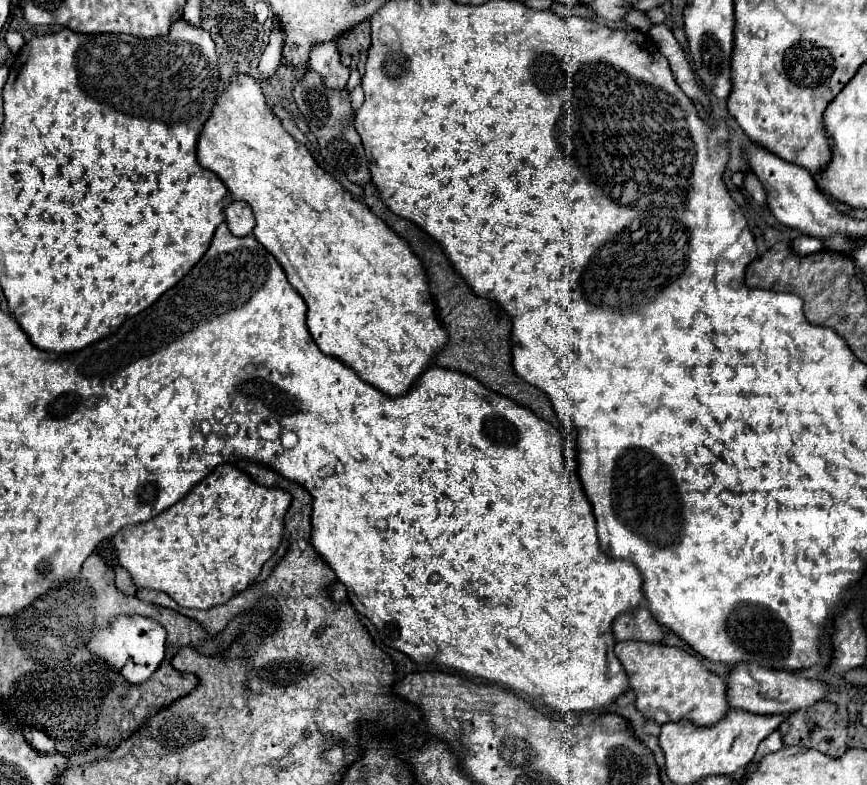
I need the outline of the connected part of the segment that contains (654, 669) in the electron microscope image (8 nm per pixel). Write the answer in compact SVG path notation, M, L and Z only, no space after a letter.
M629 640L617 642L615 656L627 674L629 688L635 694L637 710L657 724L689 718L697 726L709 726L731 708L727 704L725 682L717 674L711 674L695 656L683 648Z

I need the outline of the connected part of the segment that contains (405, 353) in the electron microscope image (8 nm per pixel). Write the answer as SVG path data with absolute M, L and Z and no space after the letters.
M233 74L229 84L219 90L217 102L215 102L209 118L205 120L205 126L201 128L201 134L199 134L199 140L197 140L197 162L203 168L209 168L211 172L215 172L221 178L221 182L227 186L233 200L243 200L243 202L251 204L251 210L255 214L253 236L257 238L257 242L261 242L277 258L277 262L281 264L281 268L287 274L289 284L305 300L305 304L307 304L307 328L309 328L313 340L317 342L319 350L325 352L327 356L333 356L333 358L341 360L349 368L353 368L361 380L365 380L371 386L379 388L387 396L395 398L395 396L403 396L405 392L409 392L409 386L413 386L415 380L427 370L427 366L431 364L431 358L435 356L435 352L441 350L447 344L447 332L439 326L439 322L435 318L435 306L433 306L431 296L429 296L425 270L423 270L421 262L415 258L415 254L411 252L411 248L405 240L401 240L393 230L389 230L389 226L381 218L377 218L365 204L361 204L357 198L353 198L331 174L321 170L317 166L317 162L313 160L311 152L301 142L297 142L291 134L287 134L287 130L281 126L279 118L267 106L263 90L261 90L261 82L257 78L253 78L249 74Z

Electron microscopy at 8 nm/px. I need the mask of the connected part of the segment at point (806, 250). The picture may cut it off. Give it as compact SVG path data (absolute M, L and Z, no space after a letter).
M807 238L807 240L793 240L791 244L793 252L795 254L813 254L815 250L821 250L823 248L823 242L821 240L813 240L813 238Z

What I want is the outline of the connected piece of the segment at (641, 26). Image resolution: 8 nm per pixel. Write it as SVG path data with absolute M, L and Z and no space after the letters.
M631 10L631 12L627 12L627 16L625 16L623 20L625 20L629 26L637 28L637 30L643 30L643 32L649 30L649 28L647 28L647 20L645 20L645 14L639 12L639 10Z

